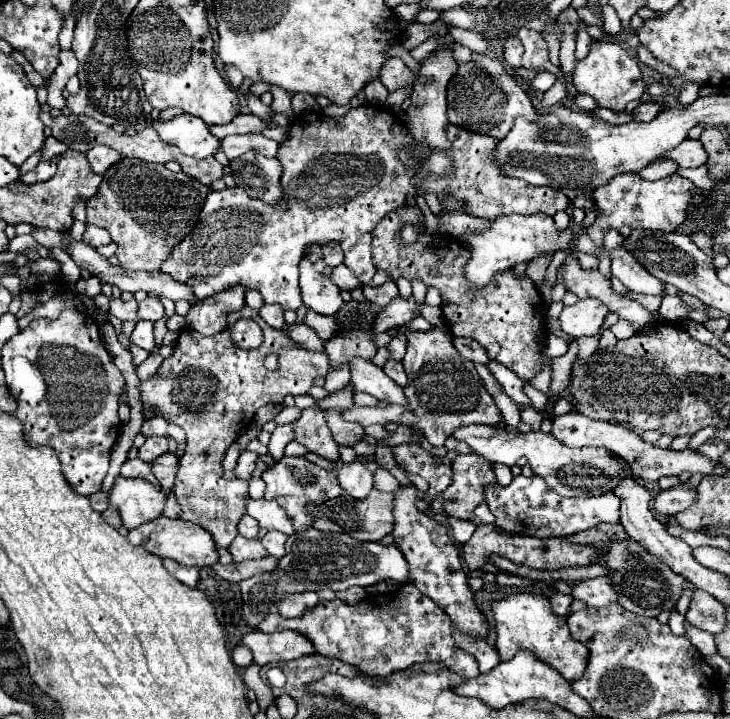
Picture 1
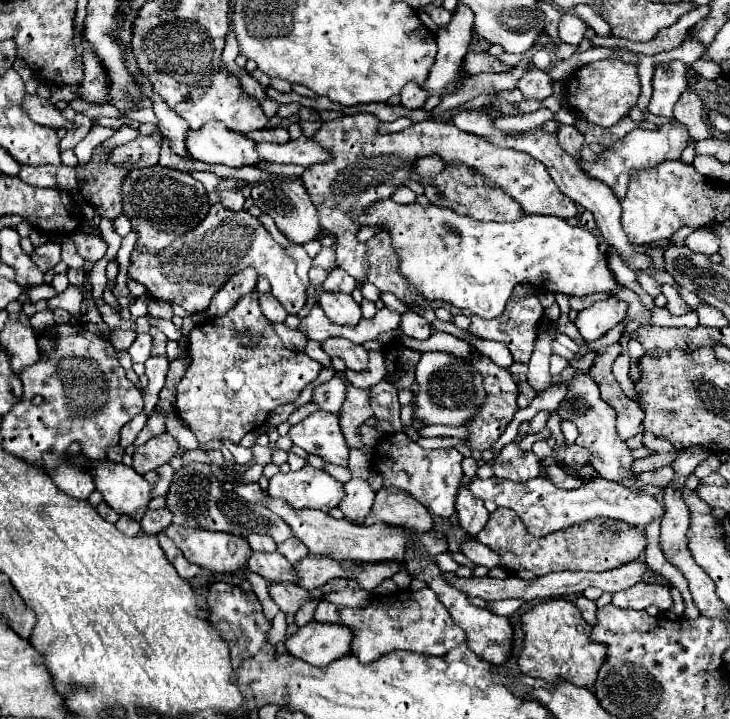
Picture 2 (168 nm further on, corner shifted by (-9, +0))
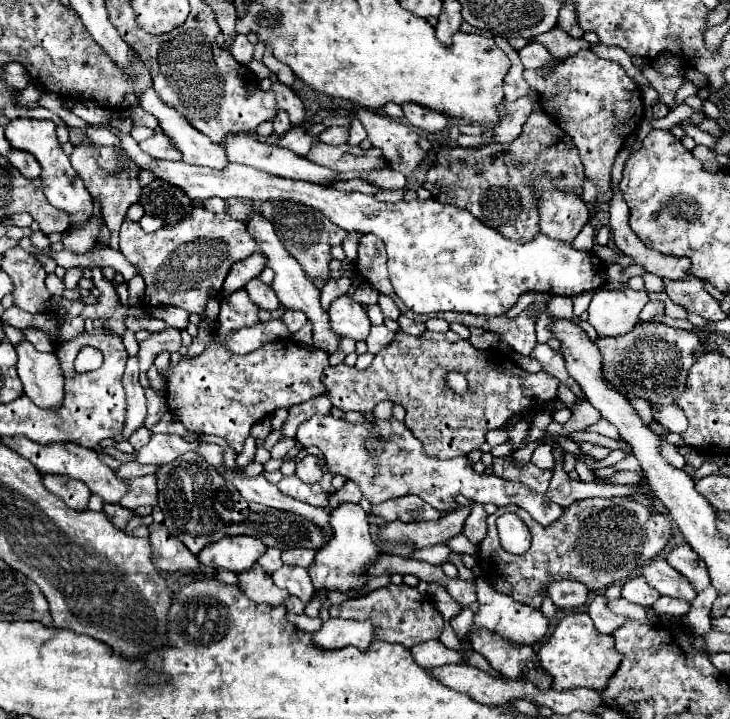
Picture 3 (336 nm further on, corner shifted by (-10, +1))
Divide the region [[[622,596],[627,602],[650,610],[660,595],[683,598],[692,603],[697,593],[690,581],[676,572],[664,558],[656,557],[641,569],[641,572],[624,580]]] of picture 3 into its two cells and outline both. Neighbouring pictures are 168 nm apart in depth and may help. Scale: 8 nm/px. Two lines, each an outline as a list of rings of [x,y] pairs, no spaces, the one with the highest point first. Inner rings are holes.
[[[660,556],[645,564],[639,574],[660,595],[670,596],[671,598],[683,598],[690,603],[697,596],[696,591],[690,585],[690,581],[679,572],[676,572]]]
[[[639,573],[624,580],[621,587],[621,598],[647,610],[650,610],[651,606],[660,598],[658,591],[655,591],[655,588],[642,579]]]

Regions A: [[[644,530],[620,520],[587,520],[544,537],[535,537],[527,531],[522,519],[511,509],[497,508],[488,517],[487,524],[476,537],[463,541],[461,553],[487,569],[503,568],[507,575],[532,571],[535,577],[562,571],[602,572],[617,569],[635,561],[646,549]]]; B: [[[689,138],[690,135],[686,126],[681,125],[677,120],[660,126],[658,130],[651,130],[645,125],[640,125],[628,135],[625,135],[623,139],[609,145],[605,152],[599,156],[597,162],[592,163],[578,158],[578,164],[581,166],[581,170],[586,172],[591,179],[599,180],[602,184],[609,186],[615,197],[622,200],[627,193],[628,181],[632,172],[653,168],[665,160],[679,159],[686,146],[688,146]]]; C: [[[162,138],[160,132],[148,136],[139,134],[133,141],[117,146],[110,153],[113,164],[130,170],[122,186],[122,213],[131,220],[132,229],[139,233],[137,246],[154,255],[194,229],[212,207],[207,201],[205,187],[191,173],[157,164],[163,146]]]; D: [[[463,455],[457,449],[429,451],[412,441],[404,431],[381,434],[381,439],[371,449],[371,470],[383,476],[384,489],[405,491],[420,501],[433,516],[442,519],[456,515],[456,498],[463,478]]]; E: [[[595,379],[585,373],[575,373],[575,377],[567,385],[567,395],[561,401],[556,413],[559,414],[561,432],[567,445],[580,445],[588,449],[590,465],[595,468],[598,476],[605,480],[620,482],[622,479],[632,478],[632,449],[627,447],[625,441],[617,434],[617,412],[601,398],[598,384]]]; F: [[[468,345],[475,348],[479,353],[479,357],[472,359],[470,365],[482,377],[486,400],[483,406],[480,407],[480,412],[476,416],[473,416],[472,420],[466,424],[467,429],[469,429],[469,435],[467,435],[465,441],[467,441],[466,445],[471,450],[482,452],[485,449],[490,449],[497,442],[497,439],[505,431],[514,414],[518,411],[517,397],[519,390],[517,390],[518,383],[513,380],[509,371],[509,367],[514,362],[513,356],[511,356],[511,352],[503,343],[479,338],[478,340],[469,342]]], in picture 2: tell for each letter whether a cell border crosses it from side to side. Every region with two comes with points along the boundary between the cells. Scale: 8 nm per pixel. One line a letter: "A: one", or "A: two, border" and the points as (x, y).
A: two, border (474, 537), (478, 542), (481, 542), (496, 554), (499, 558), (500, 566)
B: one
C: two, border (158, 164), (143, 167), (129, 169)
D: one
E: two, border (562, 420), (564, 418), (568, 419), (576, 427), (577, 436), (574, 440), (575, 443)
F: two, border (479, 354), (487, 355), (496, 364), (508, 369)

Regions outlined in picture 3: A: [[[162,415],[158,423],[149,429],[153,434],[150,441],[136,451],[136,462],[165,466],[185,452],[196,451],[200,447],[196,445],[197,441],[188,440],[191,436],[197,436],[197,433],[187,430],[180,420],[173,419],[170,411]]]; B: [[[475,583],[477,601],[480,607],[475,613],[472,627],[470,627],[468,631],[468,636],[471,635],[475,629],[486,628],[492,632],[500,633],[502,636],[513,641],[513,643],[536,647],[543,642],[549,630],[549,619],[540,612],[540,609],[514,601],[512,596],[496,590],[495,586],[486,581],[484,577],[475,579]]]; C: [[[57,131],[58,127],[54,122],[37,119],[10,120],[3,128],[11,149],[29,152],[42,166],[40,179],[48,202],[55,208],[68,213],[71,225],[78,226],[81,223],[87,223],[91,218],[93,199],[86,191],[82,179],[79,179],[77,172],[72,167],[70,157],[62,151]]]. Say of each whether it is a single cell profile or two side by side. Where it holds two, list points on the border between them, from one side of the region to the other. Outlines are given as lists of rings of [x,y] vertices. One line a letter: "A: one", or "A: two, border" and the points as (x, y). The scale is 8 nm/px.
A: two, border (153, 434), (157, 432), (170, 432), (187, 438)
B: one
C: one

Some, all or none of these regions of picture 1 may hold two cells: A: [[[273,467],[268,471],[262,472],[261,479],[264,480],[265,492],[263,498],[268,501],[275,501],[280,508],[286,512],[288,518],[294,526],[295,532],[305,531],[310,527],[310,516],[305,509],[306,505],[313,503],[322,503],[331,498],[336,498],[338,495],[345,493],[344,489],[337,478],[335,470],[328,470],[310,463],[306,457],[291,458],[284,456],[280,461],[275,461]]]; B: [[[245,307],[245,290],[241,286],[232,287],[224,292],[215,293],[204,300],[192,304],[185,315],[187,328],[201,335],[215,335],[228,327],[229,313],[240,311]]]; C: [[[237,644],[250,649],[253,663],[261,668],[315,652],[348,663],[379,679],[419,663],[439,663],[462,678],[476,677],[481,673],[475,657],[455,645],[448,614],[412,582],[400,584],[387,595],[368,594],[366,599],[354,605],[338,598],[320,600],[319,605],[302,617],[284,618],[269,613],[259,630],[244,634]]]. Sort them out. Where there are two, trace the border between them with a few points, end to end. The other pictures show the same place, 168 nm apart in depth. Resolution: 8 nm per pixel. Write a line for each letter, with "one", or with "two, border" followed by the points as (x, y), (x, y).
A: one
B: one
C: two, border (259, 630), (268, 633), (278, 629), (295, 630), (308, 639), (315, 651)

